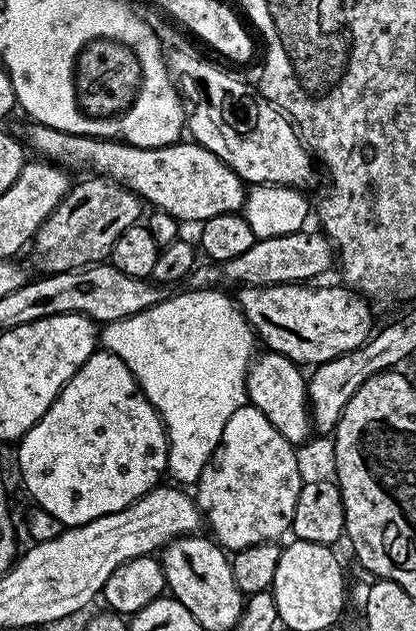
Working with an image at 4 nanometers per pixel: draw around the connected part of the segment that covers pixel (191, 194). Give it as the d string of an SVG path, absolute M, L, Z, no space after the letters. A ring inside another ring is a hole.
M31 123L26 132L25 143L35 148L37 155L47 162L53 162L67 170L73 168L91 168L91 173L104 176L108 180L116 180L135 192L147 205L157 211L172 215L179 222L195 220L201 222L208 218L216 218L216 214L229 212L241 213L246 202L247 185L216 154L212 154L204 146L193 142L169 144L163 148L141 148L131 144L123 144L121 140L101 140L99 136L81 136L68 134L64 130L56 130L52 126Z

